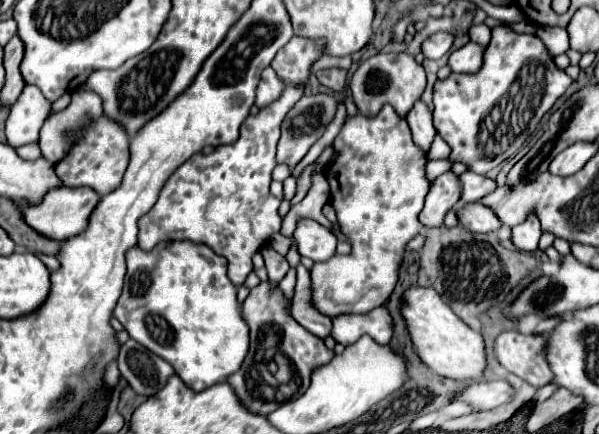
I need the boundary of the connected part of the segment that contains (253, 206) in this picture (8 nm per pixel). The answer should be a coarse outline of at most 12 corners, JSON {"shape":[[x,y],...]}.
{"shape":[[294,36],[288,84],[234,144],[174,170],[138,220],[138,246],[206,244],[244,284],[280,230],[268,192],[284,114],[322,56]]}

